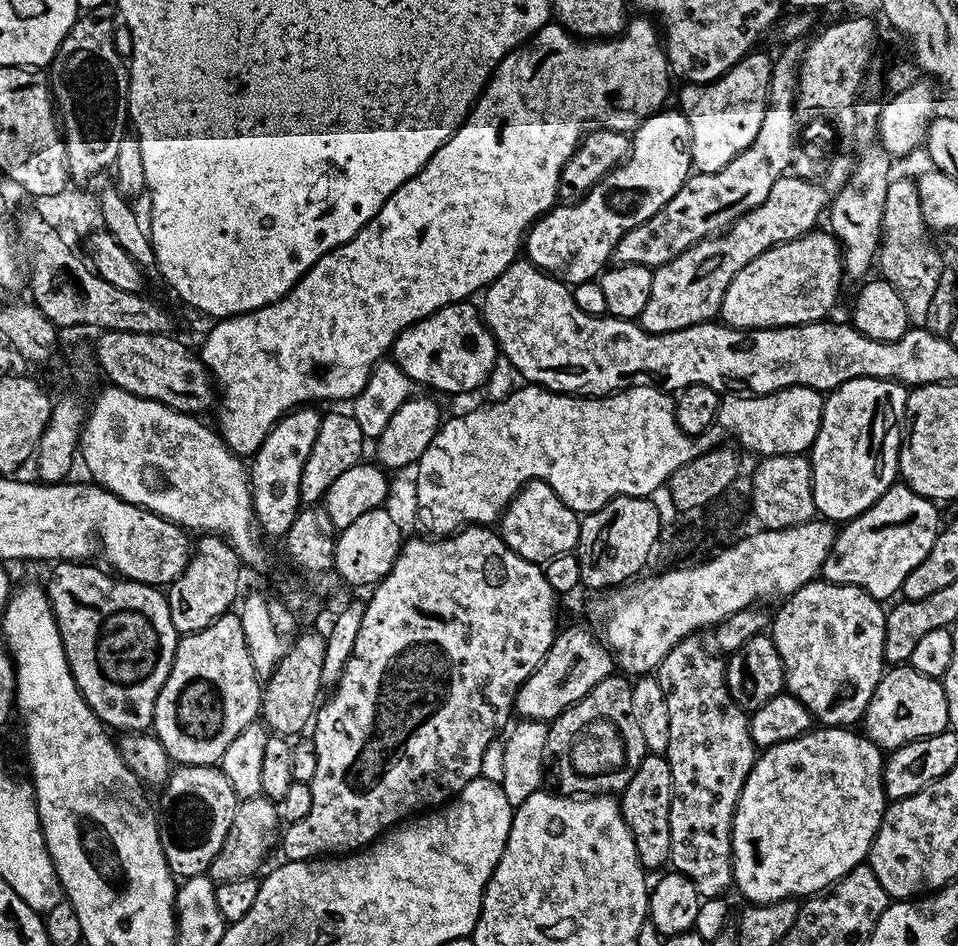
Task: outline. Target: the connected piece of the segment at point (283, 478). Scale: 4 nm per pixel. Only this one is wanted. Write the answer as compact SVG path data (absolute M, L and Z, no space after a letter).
M301 406L287 412L273 426L262 446L250 460L250 487L252 490L252 510L256 513L259 531L265 537L287 536L297 512L301 511L300 483L306 458L314 450L314 438L318 438L318 426L322 412L316 406Z

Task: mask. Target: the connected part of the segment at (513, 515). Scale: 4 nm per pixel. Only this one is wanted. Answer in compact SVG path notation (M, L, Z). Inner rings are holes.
M532 480L506 506L498 521L498 531L514 554L543 565L575 549L580 537L580 522L578 513L566 506L566 502L554 494L550 485L541 480Z

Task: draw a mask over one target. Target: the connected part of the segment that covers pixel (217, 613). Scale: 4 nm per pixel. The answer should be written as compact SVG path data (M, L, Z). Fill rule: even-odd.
M204 534L194 544L184 573L167 585L166 595L170 606L170 619L177 634L206 630L218 617L225 615L232 603L237 603L240 592L240 568L242 561L231 544L223 536Z

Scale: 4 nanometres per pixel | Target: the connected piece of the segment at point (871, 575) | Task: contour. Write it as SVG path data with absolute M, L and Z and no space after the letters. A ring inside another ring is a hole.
M903 482L889 488L874 506L837 531L830 554L826 554L823 579L830 584L861 588L881 602L891 601L891 596L900 592L902 582L906 582L906 574L910 574L910 570L930 554L930 546L934 546L942 527L936 508L939 507L933 501L914 494Z

